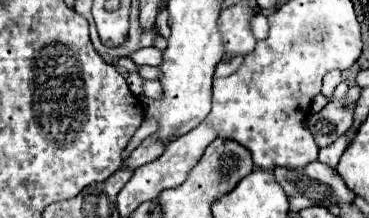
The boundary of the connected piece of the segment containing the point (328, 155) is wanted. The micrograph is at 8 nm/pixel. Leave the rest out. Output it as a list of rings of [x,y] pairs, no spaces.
[[[346,132],[334,143],[330,144],[330,146],[320,148],[318,160],[324,164],[328,164],[328,166],[336,170],[340,157],[348,146],[348,138],[348,132]]]

